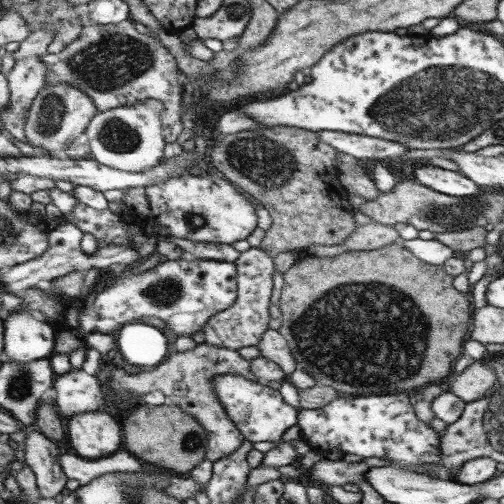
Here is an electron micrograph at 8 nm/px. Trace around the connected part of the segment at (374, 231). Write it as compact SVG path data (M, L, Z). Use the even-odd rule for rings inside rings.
M371 221L358 225L354 233L341 241L341 245L319 246L311 245L306 248L309 255L315 257L332 257L347 251L368 251L393 245L399 239L392 226L385 226Z

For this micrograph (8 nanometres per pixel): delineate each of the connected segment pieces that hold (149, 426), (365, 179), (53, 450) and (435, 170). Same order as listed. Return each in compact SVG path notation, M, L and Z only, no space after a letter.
M179 405L139 406L124 421L124 446L146 465L169 474L186 476L206 459L209 443L206 429L199 420L186 413Z
M338 152L338 159L342 169L342 185L346 192L361 196L367 201L375 200L378 197L377 187L363 171L363 167L358 165L358 159L344 152Z
M38 429L20 439L25 448L25 461L36 476L41 498L62 498L67 493L67 480L55 441Z
M425 163L413 170L413 178L423 186L452 197L466 197L481 193L479 185L463 176L459 171Z

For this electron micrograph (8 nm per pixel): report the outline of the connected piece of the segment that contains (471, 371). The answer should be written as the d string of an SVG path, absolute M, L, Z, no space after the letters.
M483 359L474 360L451 380L448 390L464 403L481 398L495 382L495 373Z

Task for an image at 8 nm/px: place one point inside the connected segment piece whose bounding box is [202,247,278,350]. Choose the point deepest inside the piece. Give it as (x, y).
(243, 324)

